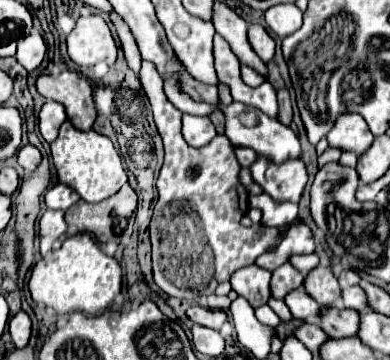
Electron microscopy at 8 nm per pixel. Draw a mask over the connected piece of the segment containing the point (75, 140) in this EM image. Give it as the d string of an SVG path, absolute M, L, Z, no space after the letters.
M66 120L60 128L60 136L50 144L52 148L52 160L58 172L58 180L72 190L80 194L86 202L102 202L110 194L116 194L128 180L120 154L116 152L112 140L104 134L98 134L96 130L82 132L72 126L70 120Z

